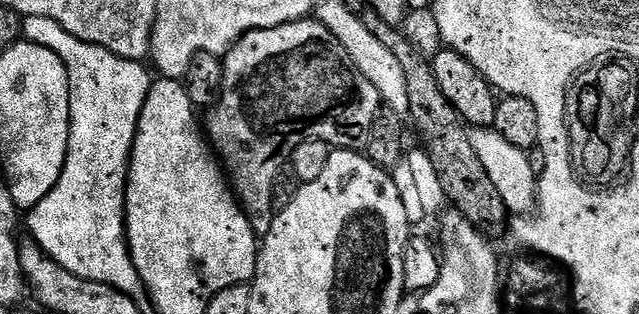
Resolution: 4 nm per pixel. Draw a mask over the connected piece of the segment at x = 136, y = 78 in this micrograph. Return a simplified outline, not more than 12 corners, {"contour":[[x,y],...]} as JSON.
{"contour":[[23,17],[62,58],[70,142],[27,213],[58,266],[143,297],[124,203],[141,61]]}

